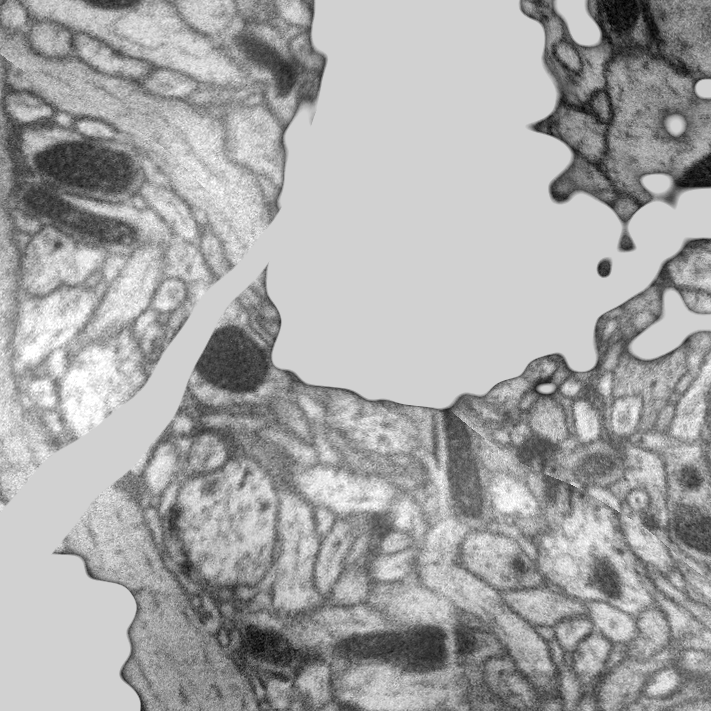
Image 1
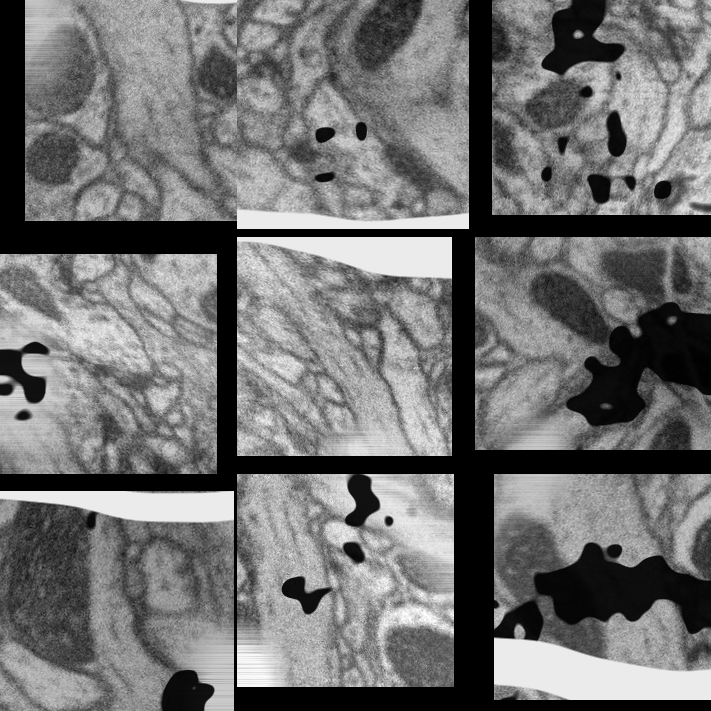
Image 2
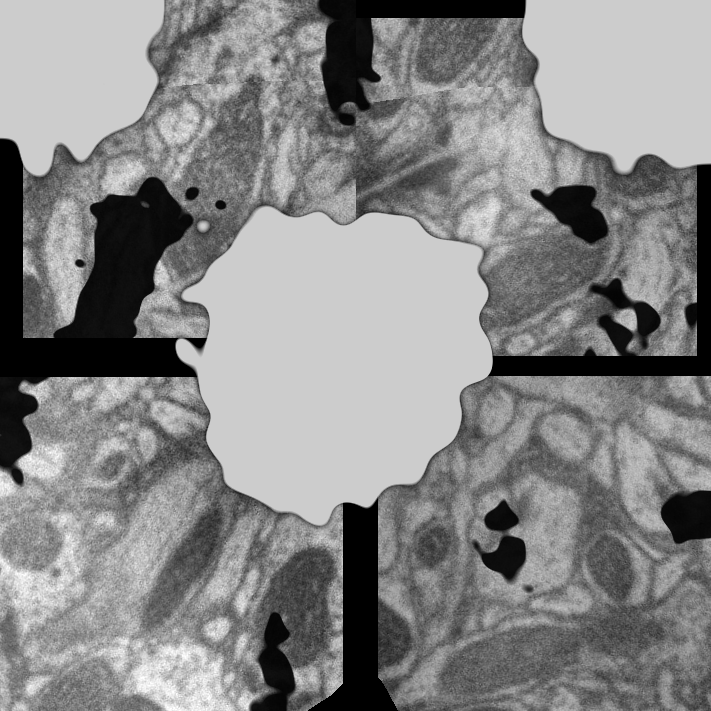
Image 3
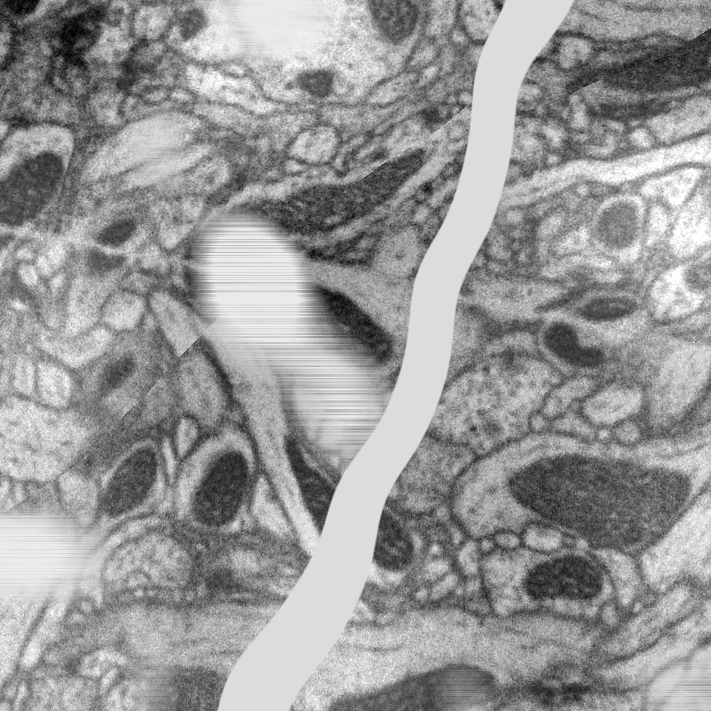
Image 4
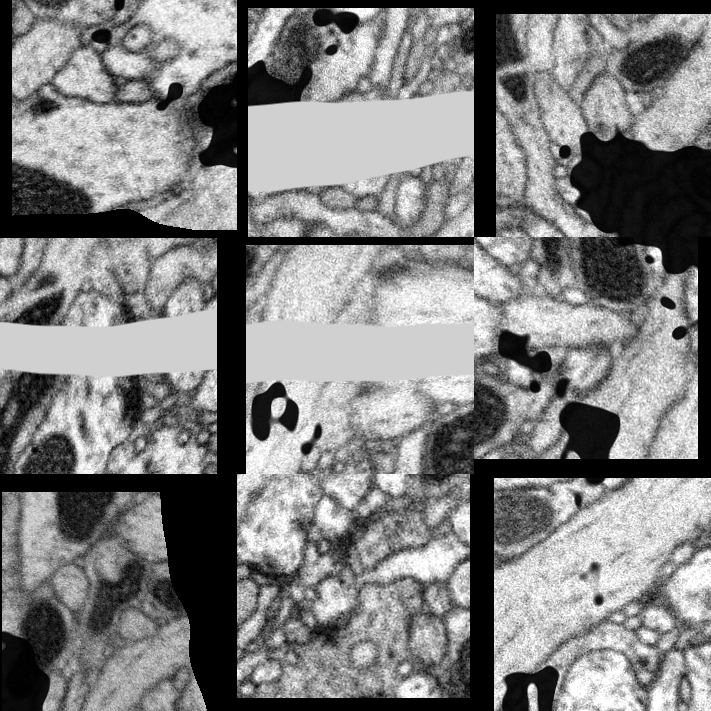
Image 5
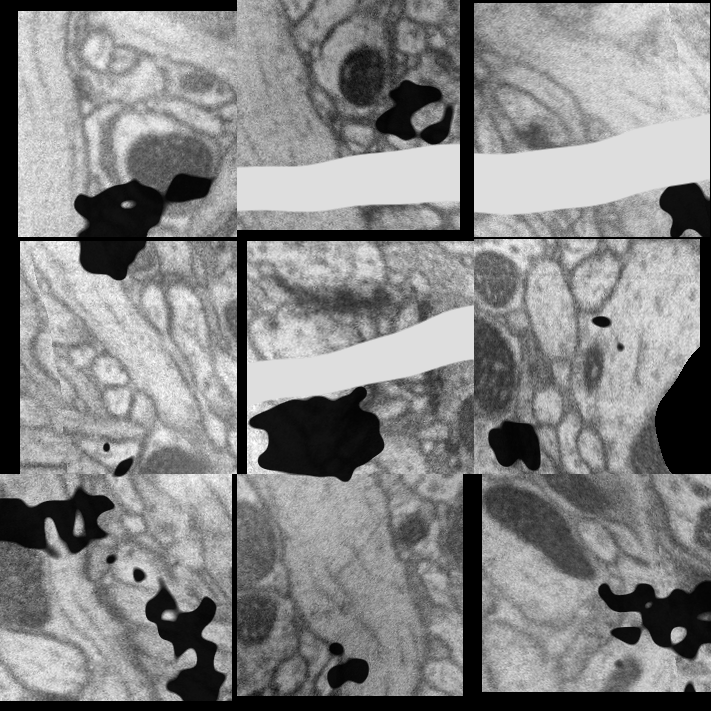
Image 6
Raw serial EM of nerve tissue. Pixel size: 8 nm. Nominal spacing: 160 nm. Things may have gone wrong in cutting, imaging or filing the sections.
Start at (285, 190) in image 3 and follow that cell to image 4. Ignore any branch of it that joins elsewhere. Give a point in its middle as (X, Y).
(707, 149)

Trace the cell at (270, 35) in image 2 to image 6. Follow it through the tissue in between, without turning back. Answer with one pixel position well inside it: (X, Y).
(409, 39)

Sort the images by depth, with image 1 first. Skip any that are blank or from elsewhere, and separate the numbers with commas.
1, 5, 6, 2, 4, 3

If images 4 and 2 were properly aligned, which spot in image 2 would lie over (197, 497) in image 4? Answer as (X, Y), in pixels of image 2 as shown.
(429, 640)

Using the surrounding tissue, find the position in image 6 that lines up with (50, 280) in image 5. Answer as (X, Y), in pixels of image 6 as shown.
(634, 520)

